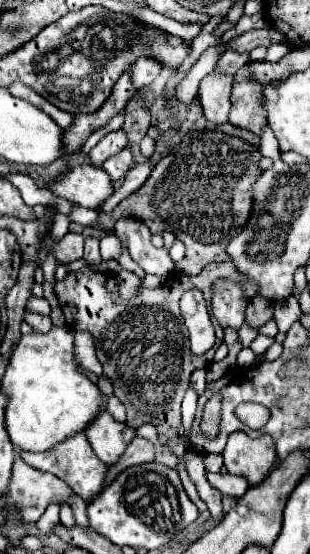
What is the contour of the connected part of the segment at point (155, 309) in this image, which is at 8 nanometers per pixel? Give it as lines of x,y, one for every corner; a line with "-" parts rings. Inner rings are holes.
232,261
226,263
210,263
198,275
188,277
174,273
168,277
168,283
148,289
140,287
138,297
124,301
118,295
118,285
112,273
98,273
90,267
82,267
74,273
68,273
66,279
56,281
56,297
66,317
66,325
76,331
90,331
96,343
98,359
104,367
104,375
114,385
114,395
126,407
126,423
132,429
138,429
144,423
152,423
156,427
158,439
172,449
172,453
180,459
178,473
188,493
190,501
198,507
198,511
206,511
206,503
198,497
194,483
188,477
184,455
190,451
188,441
186,445
178,443
186,431
182,427
182,411
180,403
190,385
190,375
194,369
207,368
213,361
214,354
219,345
224,341
223,328
210,313
211,322
215,328
216,341
214,347
203,355
196,356
190,351
188,329
180,315
180,295
188,289
200,289
206,298
211,311
212,283
219,278
230,278
242,285
242,290
247,299
256,295
258,287
253,280
240,275
-
166,435
166,437
164,437

